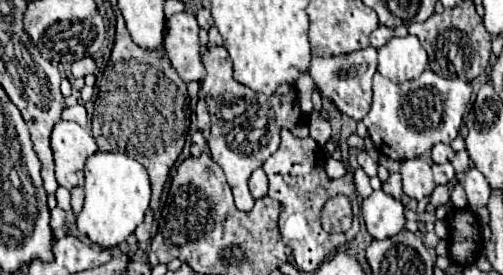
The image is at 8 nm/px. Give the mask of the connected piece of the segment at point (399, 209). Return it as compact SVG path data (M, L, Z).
M374 190L368 198L362 200L362 218L366 230L376 240L396 236L406 222L402 202L384 194L382 190Z

